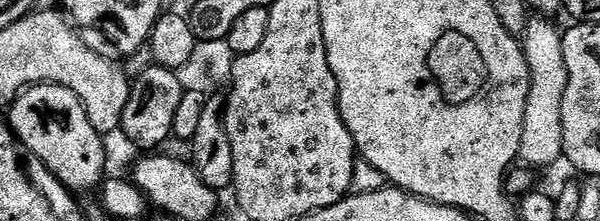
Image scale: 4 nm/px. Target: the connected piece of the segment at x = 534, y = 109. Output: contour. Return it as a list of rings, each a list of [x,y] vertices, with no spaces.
[[[533,17],[530,18],[529,23],[525,27],[523,36],[523,46],[525,48],[525,56],[527,57],[527,65],[529,66],[529,92],[527,93],[527,109],[523,117],[523,137],[521,138],[521,154],[519,156],[520,162],[530,163],[525,164],[530,168],[536,167],[537,169],[544,169],[548,164],[545,159],[550,159],[551,162],[555,161],[563,154],[563,93],[567,93],[567,61],[563,61],[563,41],[561,40],[562,32],[557,31],[557,27],[553,24],[554,20],[549,17]]]

